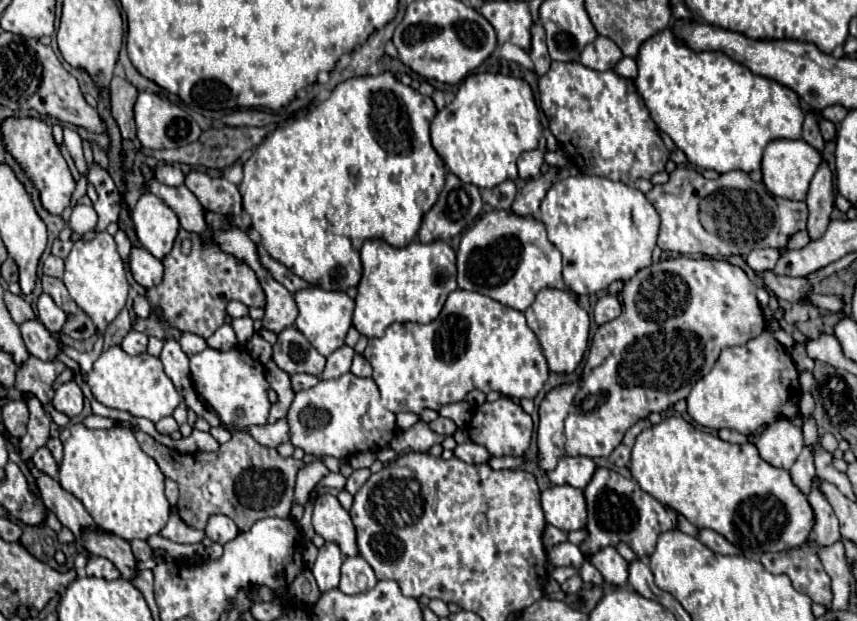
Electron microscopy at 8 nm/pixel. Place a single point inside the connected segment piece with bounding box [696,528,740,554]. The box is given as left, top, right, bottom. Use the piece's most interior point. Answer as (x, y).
(714, 541)

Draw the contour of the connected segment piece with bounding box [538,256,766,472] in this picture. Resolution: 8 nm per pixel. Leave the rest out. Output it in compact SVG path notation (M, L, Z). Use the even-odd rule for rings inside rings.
M678 256L678 258L660 260L656 264L640 268L636 272L636 276L628 284L624 284L624 288L618 292L618 300L622 304L622 312L620 312L620 316L616 316L614 320L602 324L596 330L596 334L592 338L592 346L590 346L588 358L586 358L586 364L582 368L582 374L570 384L560 384L560 386L552 388L544 396L544 400L542 400L540 408L538 408L538 416L540 416L540 420L538 420L538 464L546 472L556 466L556 460L560 456L588 456L588 458L604 456L604 458L608 458L610 452L620 444L620 440L624 438L624 434L626 434L626 430L630 426L634 426L642 418L648 418L650 412L662 412L668 406L676 404L678 400L684 400L690 394L692 386L712 370L720 350L724 350L728 346L742 346L742 344L746 344L748 340L760 336L766 330L766 318L764 318L762 308L760 308L760 304L756 300L756 284L746 276L746 272L742 268L732 266L726 260L718 260L718 258Z

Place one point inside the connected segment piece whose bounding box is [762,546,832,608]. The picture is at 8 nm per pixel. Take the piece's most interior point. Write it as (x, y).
(801, 565)

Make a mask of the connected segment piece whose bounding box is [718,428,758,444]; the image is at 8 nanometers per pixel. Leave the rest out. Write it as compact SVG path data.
M722 428L722 430L718 430L718 436L720 436L722 440L726 440L726 442L732 442L732 444L756 442L756 438L758 438L758 434L754 434L754 436L742 436L740 432L736 432L736 430L730 430L730 428Z

